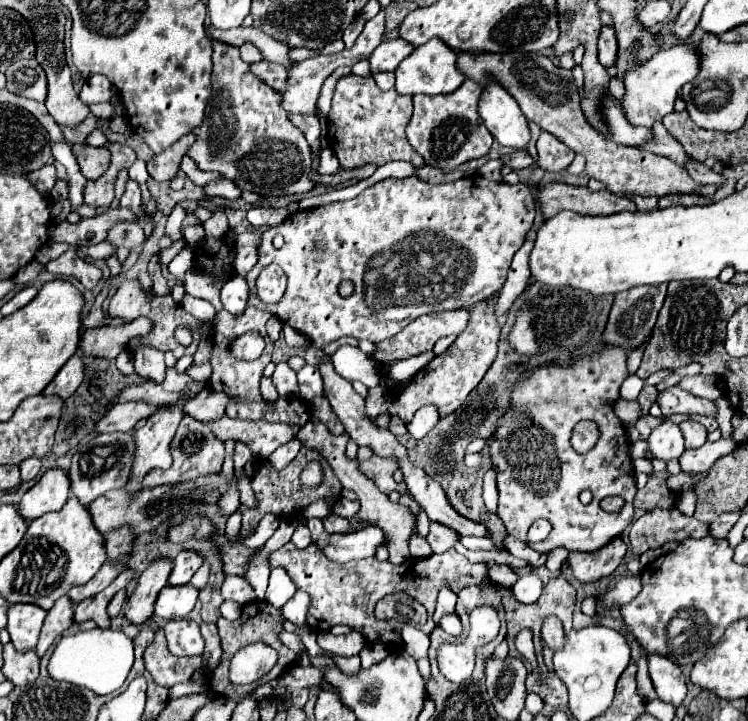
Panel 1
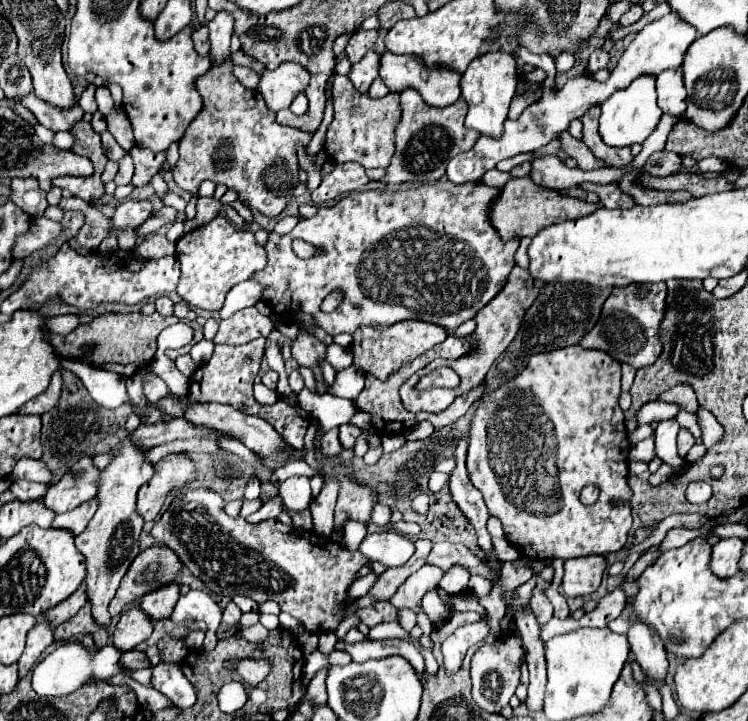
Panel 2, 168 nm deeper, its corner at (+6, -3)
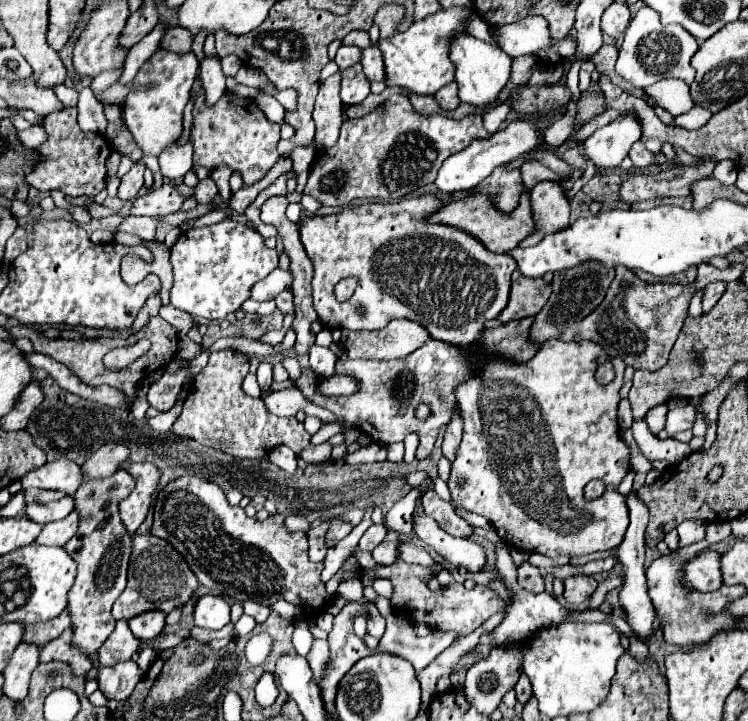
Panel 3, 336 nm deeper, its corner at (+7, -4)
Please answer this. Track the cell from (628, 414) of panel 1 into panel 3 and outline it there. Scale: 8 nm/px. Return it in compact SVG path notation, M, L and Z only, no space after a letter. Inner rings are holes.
M660 404L660 406L650 408L650 410L648 410L648 414L644 416L644 420L646 420L646 424L648 424L648 428L650 428L650 432L652 432L652 434L658 434L658 432L664 428L666 412L668 412L666 404Z

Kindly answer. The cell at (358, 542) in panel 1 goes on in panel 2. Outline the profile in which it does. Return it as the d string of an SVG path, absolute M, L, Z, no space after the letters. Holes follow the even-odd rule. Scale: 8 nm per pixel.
M387 531L367 535L359 551L371 561L379 561L387 567L399 567L415 553L415 545L409 537L395 531Z

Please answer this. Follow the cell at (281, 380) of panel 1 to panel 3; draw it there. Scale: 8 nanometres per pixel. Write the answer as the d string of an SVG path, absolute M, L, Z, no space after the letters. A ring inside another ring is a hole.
M262 362L260 368L258 368L258 372L256 372L256 376L258 376L260 390L262 390L262 392L268 392L270 386L272 386L272 364Z

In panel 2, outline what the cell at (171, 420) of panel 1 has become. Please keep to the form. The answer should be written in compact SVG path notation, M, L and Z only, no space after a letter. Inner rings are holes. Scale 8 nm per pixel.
M125 439L113 463L99 475L99 487L95 497L99 501L97 513L89 521L85 533L75 537L75 545L83 553L85 565L87 565L85 595L93 609L91 615L93 615L93 621L97 621L97 625L101 625L103 629L109 629L111 625L111 615L107 611L107 605L117 593L119 583L127 573L131 561L139 553L139 533L141 533L143 521L141 517L137 517L135 501L137 501L139 487L147 483L149 477L153 477L153 465L145 463L143 451L137 447L131 447Z

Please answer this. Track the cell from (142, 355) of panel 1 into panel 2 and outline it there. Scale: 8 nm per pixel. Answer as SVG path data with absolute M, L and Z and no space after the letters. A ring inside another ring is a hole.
M141 369L141 373L145 373L145 397L151 401L151 403L157 403L159 399L167 397L169 395L169 387L165 385L163 379L147 373Z

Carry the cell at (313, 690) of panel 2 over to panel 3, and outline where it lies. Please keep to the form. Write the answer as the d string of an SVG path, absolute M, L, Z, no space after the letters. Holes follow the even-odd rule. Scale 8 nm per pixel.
M314 640L312 650L308 652L308 662L314 670L314 678L320 682L326 676L326 668L328 668L328 660L330 660L330 648L326 640Z

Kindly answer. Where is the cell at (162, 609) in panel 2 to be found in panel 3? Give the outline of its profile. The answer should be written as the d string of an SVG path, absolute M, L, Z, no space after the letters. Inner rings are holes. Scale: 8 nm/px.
M148 610L148 614L138 614L136 618L130 618L130 630L136 634L136 638L140 640L148 640L148 638L156 638L160 636L166 614L162 610Z

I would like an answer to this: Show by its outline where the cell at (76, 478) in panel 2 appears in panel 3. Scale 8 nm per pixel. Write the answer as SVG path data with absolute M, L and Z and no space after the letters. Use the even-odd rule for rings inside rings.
M64 496L64 498L60 498L58 502L48 502L48 504L32 502L32 504L26 506L24 514L26 514L30 520L34 520L34 522L48 524L48 522L54 522L54 520L62 520L62 518L66 518L72 510L74 510L72 496Z

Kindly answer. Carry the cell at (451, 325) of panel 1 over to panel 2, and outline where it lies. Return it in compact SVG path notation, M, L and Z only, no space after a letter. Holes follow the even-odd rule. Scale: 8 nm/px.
M401 321L395 325L389 325L385 329L373 329L373 327L361 327L353 335L353 363L361 367L365 373L373 373L379 379L385 379L385 375L397 371L405 361L411 361L413 357L425 353L433 345L445 341L447 331L439 325L425 323L425 321Z

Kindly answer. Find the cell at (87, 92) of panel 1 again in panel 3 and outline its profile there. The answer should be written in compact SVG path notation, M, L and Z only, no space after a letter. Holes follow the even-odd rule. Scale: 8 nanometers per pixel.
M103 104L103 107L104 116L106 116L106 120L110 124L124 124L124 120L122 120L122 108L120 106Z

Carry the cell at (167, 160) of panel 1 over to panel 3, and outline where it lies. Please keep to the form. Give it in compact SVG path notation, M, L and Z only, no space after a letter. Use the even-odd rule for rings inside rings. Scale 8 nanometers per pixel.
M136 162L132 166L132 170L120 182L118 198L122 198L122 200L134 200L138 196L138 192L144 186L144 170L146 170L146 166L142 162Z

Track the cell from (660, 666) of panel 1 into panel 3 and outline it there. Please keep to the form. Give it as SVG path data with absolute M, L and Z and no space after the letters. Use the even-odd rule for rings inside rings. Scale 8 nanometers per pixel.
M628 494L626 502L628 502L628 510L630 510L630 526L626 530L624 542L616 550L618 560L624 566L622 586L620 586L620 594L618 596L620 596L620 606L624 610L628 626L632 628L632 632L636 634L638 640L648 642L652 638L652 634L654 634L652 622L654 622L654 616L656 616L654 614L654 606L652 606L650 596L648 596L648 590L646 590L646 576L644 576L644 548L646 548L646 544L644 544L644 530L646 530L646 524L648 524L648 510L636 498L636 494Z

